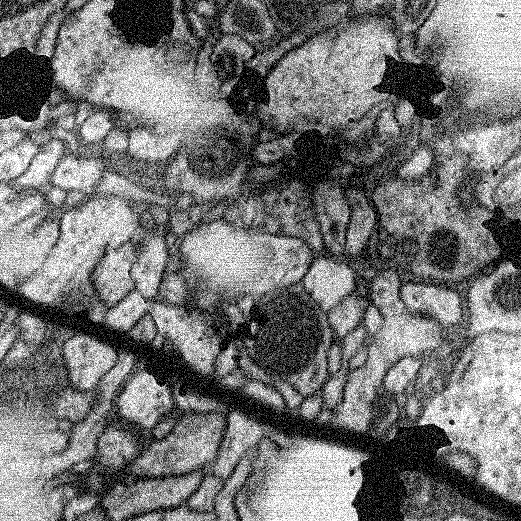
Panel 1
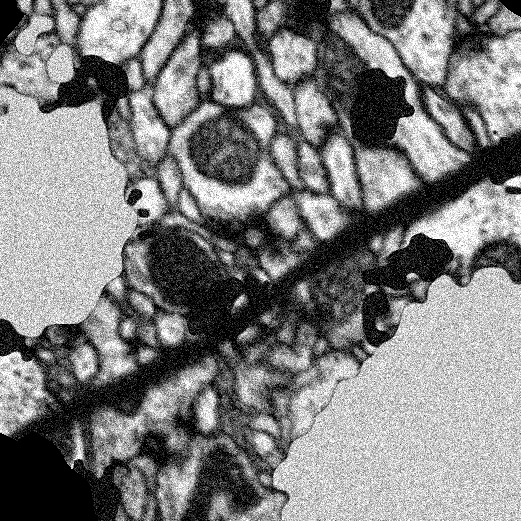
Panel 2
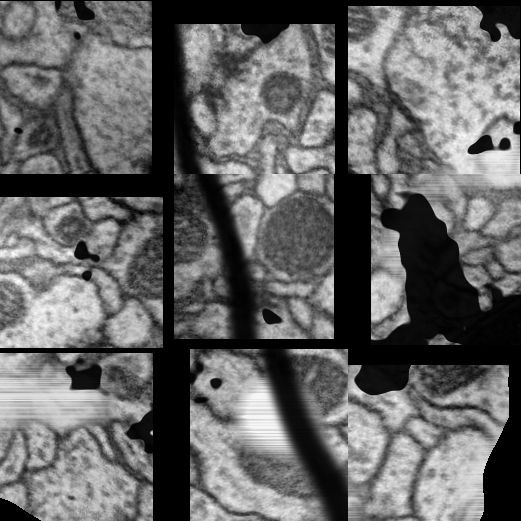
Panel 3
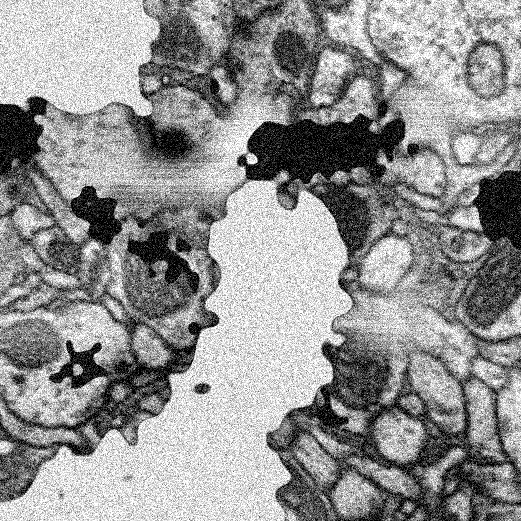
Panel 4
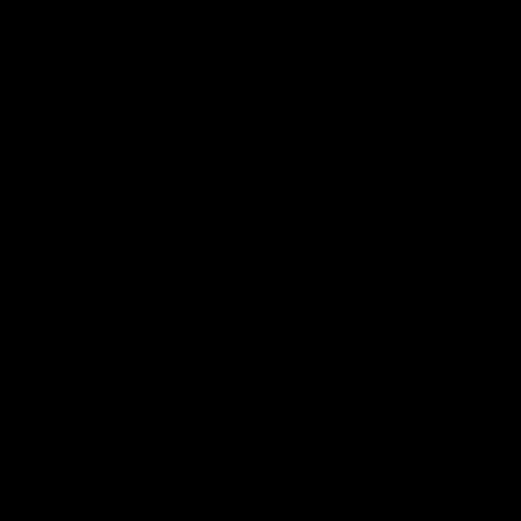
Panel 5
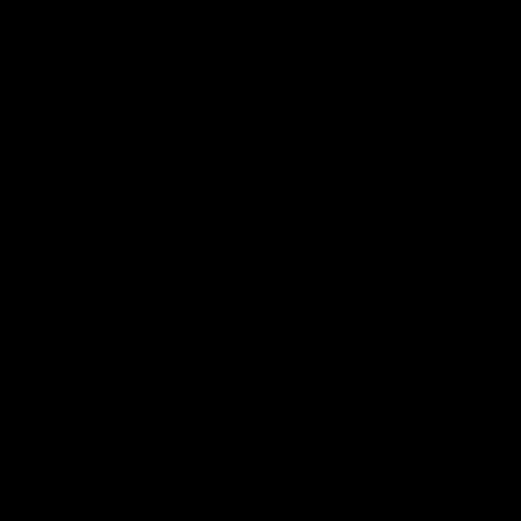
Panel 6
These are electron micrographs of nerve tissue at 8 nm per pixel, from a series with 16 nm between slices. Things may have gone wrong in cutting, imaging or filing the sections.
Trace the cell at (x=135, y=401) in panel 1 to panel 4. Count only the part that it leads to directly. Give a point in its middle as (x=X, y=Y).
(x=402, y=437)

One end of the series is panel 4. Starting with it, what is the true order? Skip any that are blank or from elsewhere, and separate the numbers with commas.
4, 3, 2, 1

